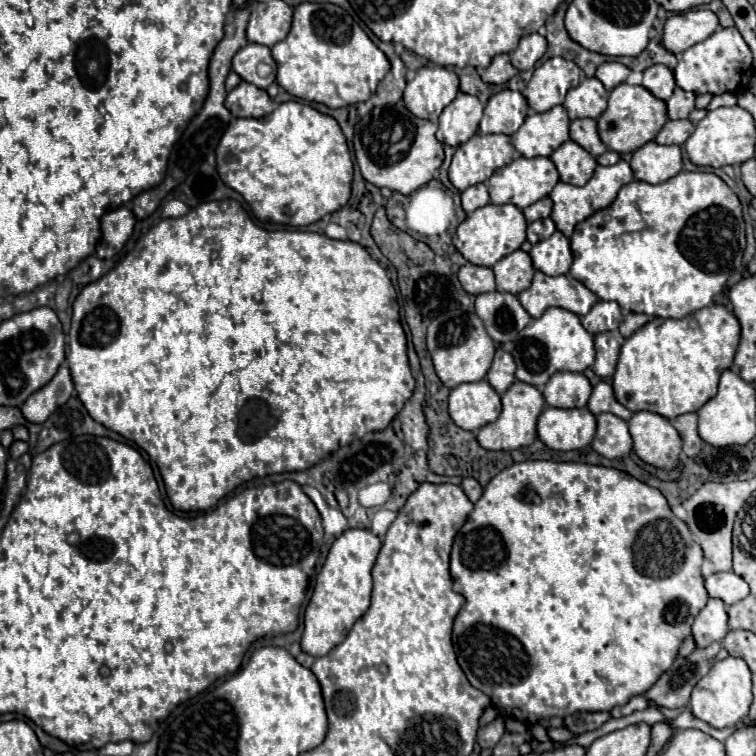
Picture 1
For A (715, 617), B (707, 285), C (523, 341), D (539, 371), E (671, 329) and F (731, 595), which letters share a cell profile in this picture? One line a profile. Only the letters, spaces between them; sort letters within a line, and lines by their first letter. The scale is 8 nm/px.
A
B
C D
E
F

